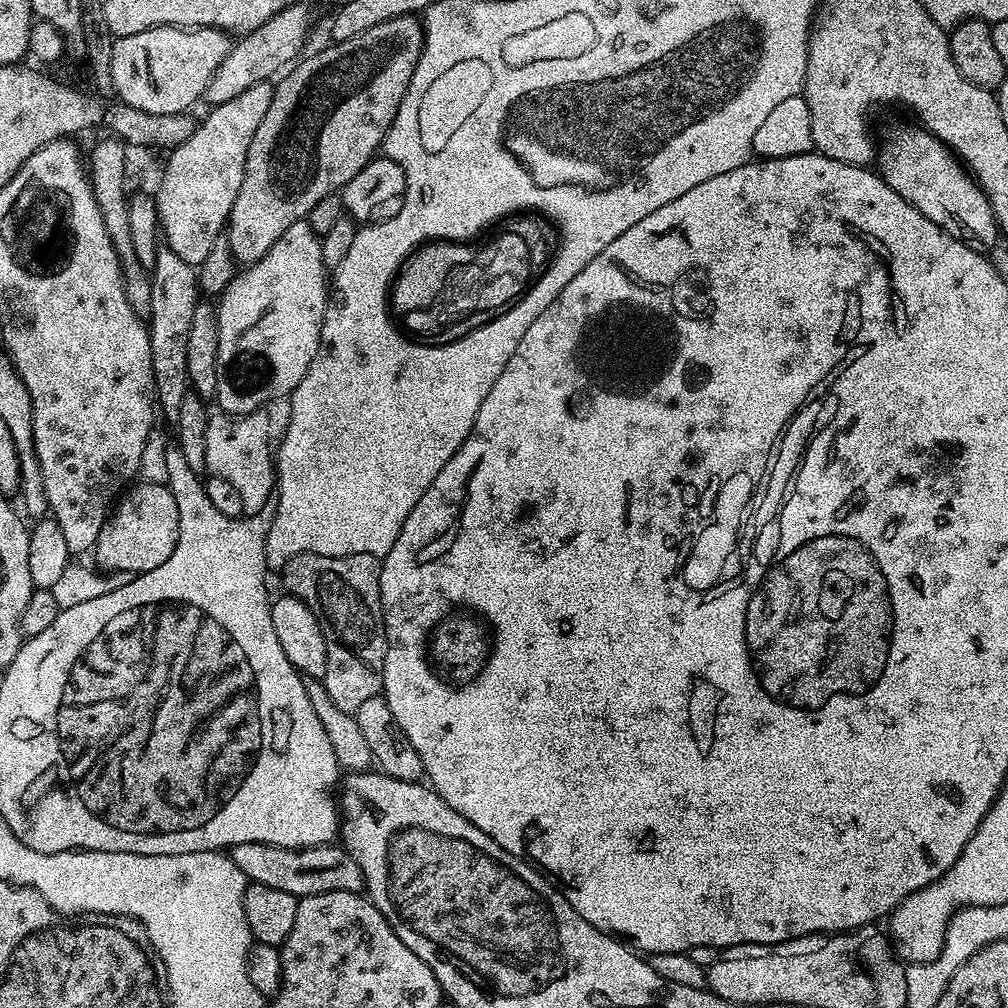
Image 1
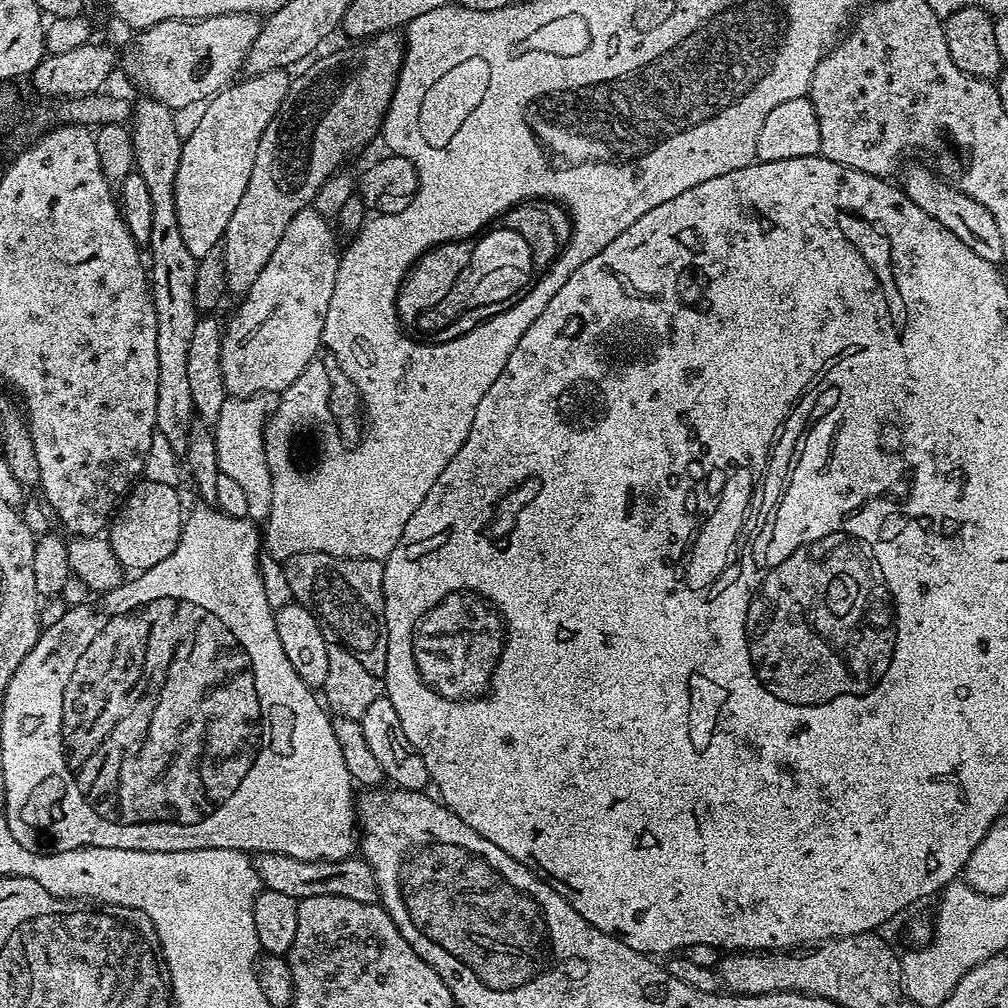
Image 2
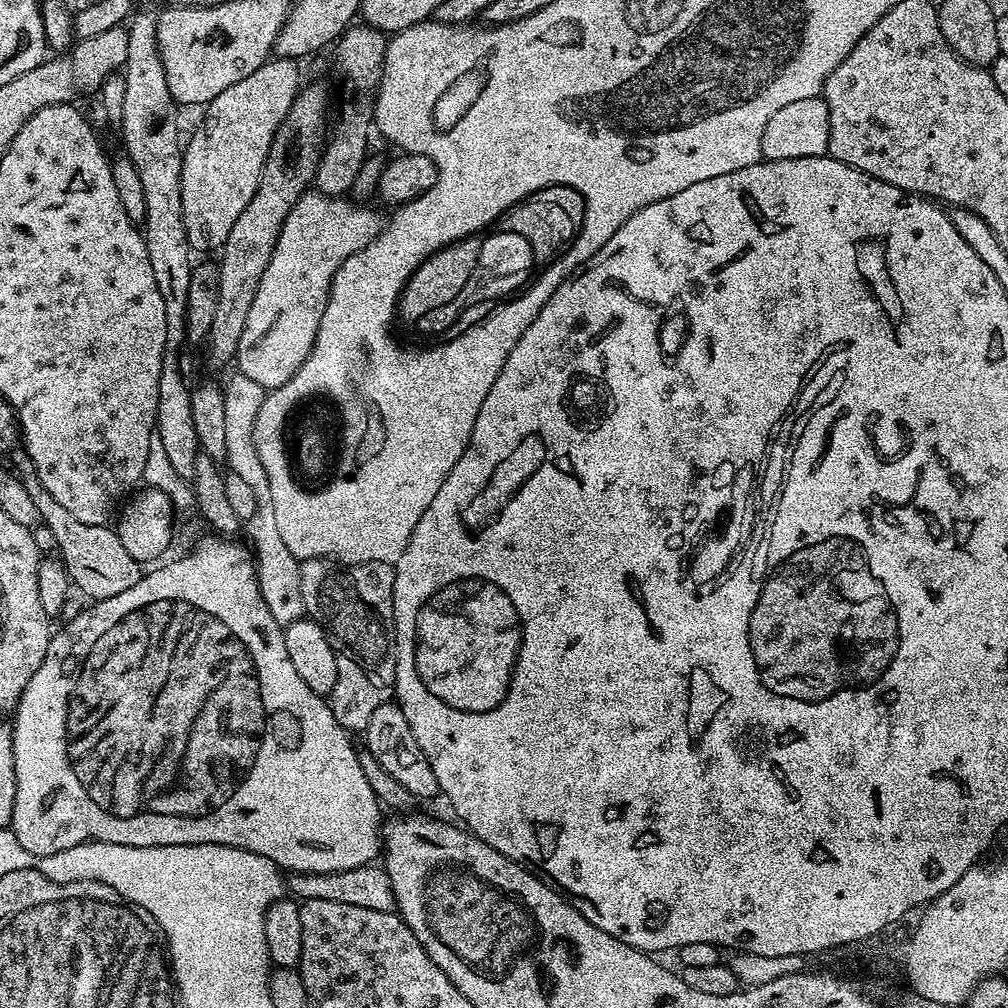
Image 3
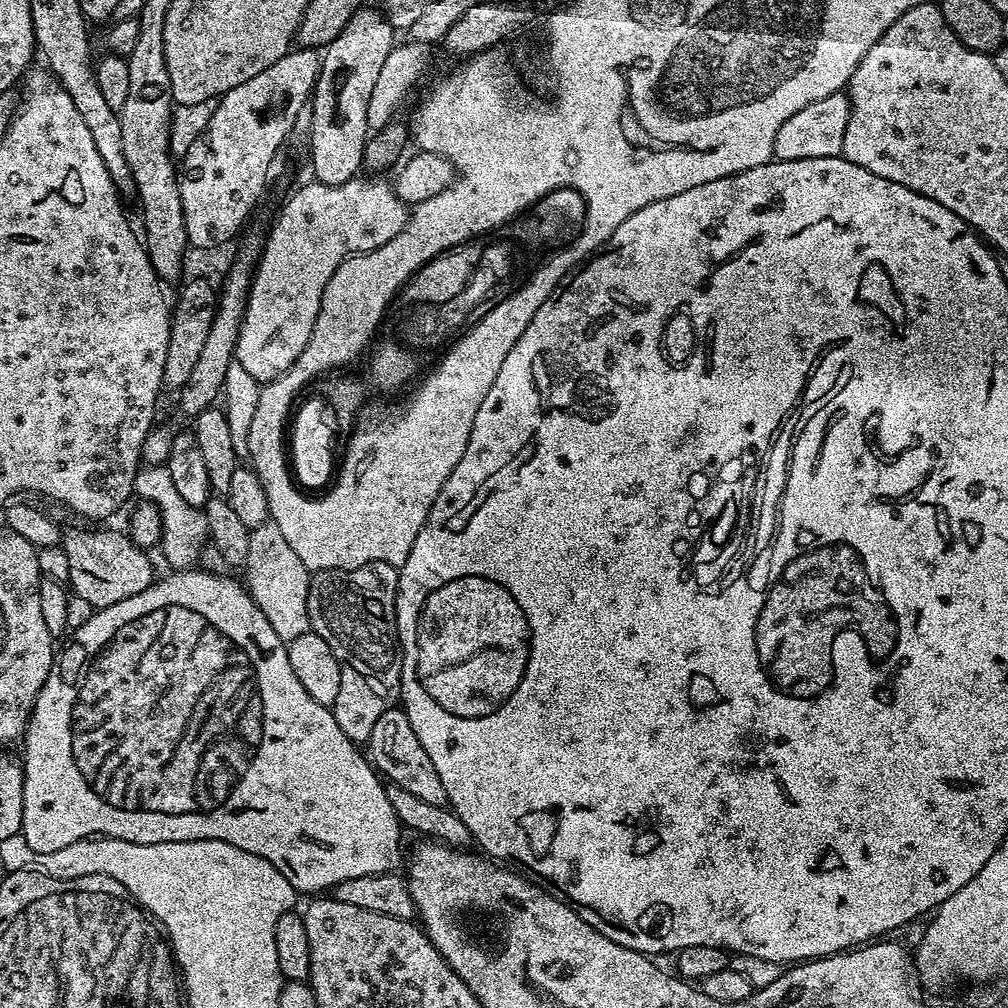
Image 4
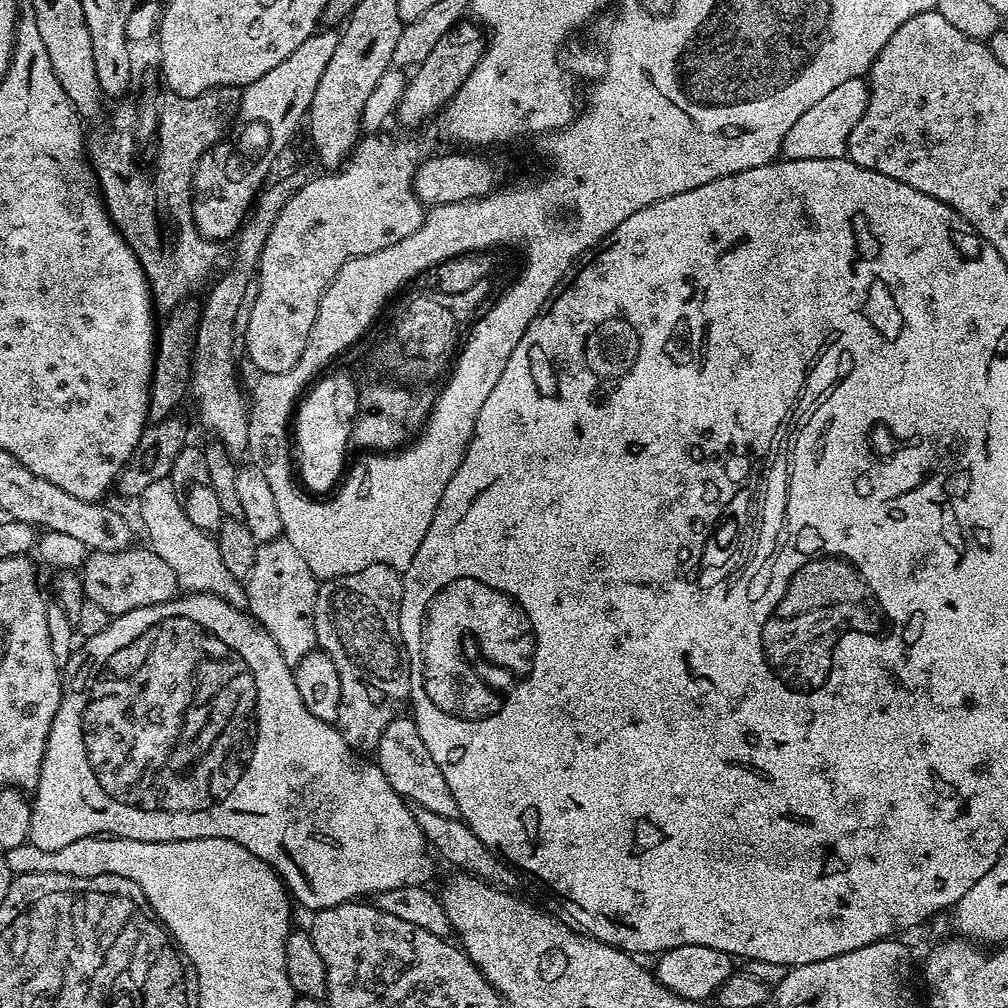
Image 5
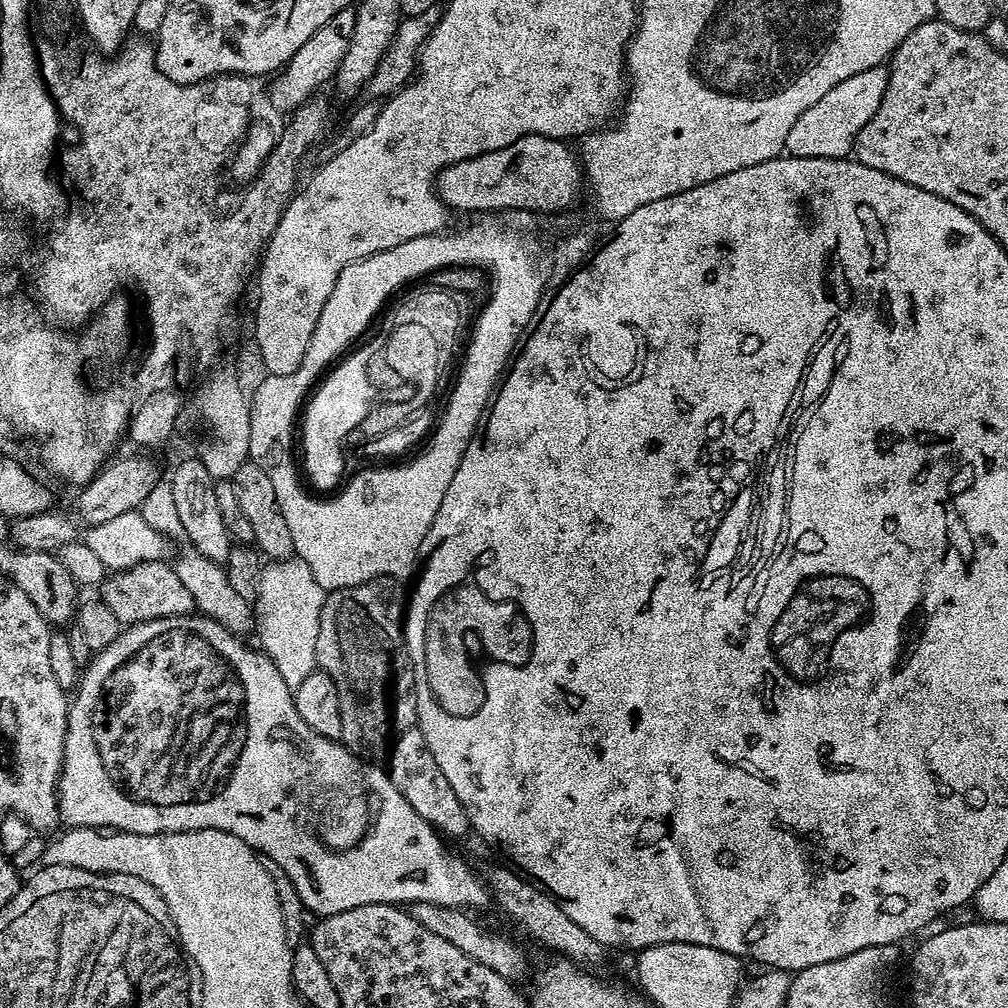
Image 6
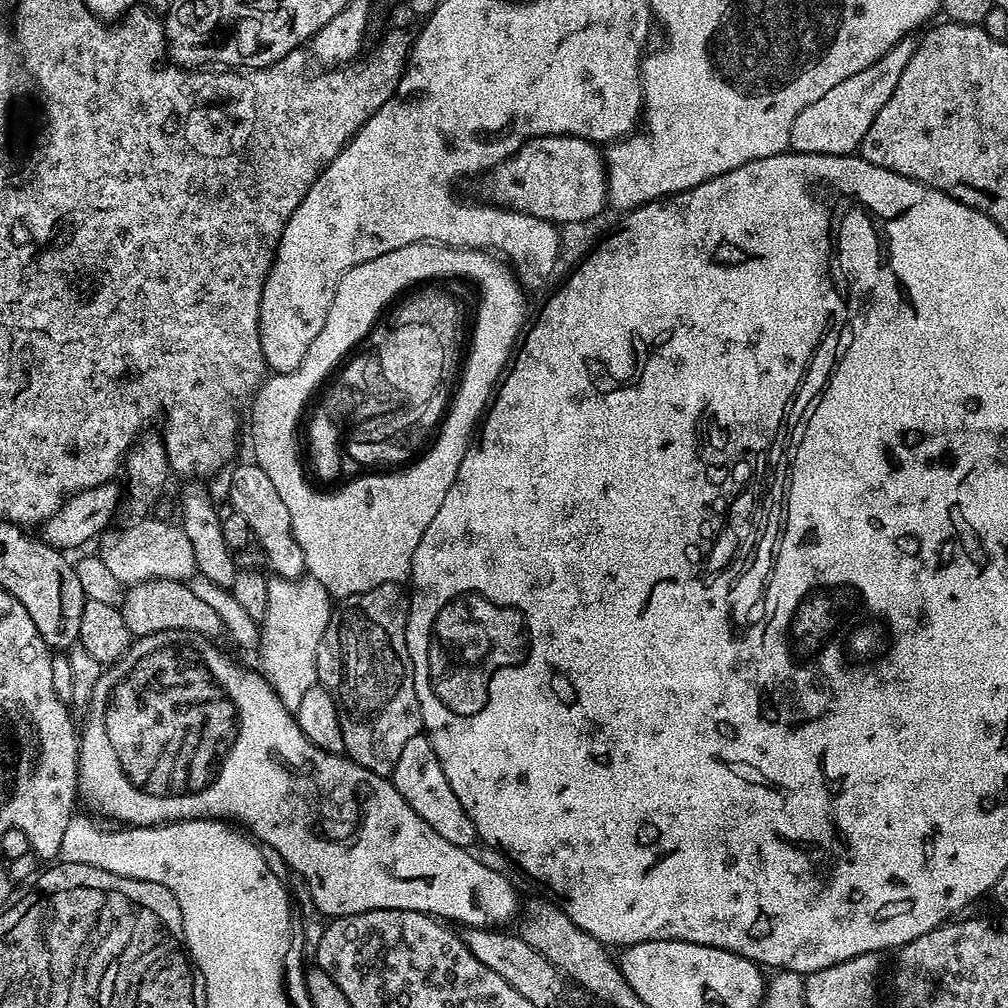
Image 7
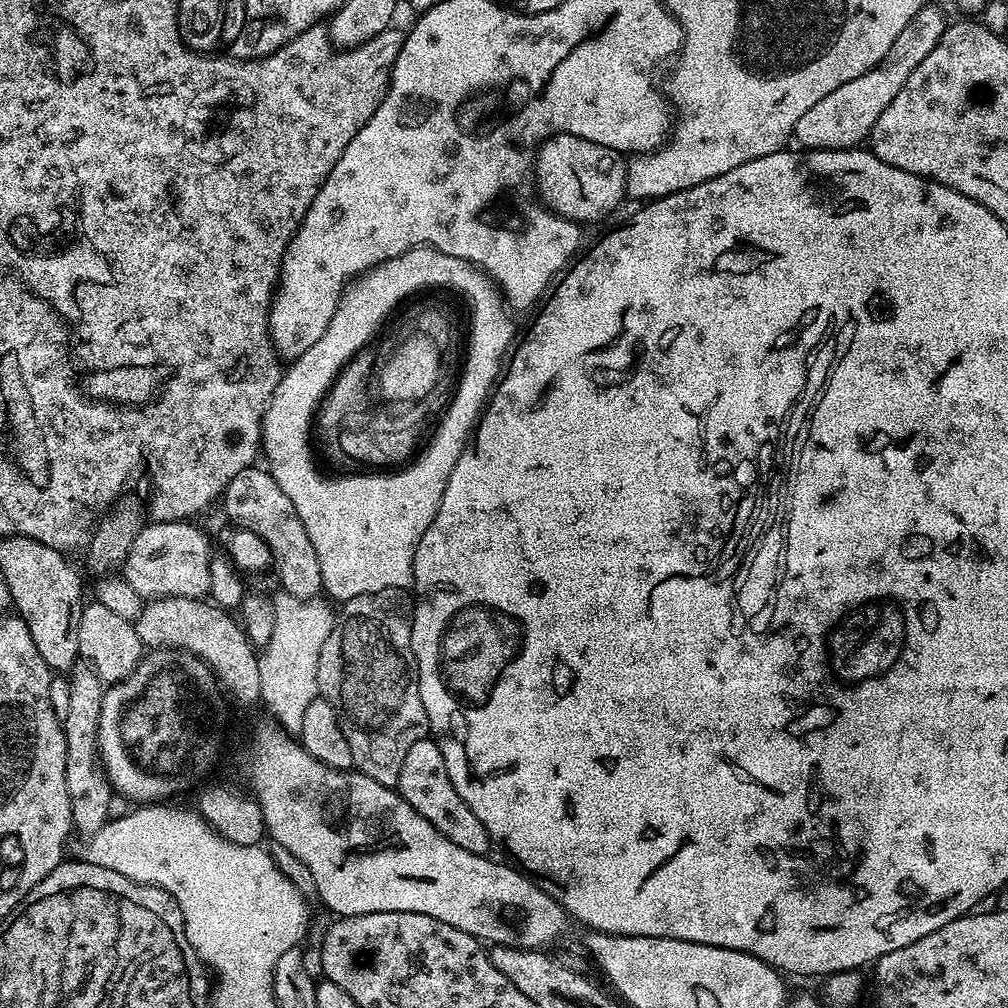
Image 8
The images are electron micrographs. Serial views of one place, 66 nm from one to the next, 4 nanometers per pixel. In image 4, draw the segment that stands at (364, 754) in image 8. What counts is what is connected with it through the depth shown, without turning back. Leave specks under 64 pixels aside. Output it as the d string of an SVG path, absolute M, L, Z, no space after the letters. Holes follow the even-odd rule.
M379 560L350 570L331 568L317 572L310 582L308 623L311 631L326 638L326 646L334 650L334 658L338 658L342 670L342 686L338 690L338 698L332 703L332 713L342 734L358 746L367 745L378 718L382 718L386 710L397 707L400 700L402 653L400 636L396 632L396 587L399 577L397 565Z

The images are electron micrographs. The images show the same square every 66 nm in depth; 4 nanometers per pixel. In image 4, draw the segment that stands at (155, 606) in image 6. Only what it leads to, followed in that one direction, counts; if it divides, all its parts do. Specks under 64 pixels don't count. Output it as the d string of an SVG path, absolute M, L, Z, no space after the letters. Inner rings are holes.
M84 528L65 531L62 551L69 563L67 583L71 591L78 598L86 598L93 610L114 606L114 602L122 602L124 598L134 598L134 594L142 594L154 583L149 553L136 545L123 531L87 532Z

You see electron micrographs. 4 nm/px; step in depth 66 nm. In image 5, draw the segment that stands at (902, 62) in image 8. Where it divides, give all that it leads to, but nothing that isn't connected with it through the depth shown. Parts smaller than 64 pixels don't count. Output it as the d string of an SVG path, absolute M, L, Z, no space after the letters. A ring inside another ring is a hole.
M857 78L842 82L835 90L830 90L826 98L814 102L794 126L786 133L782 156L785 160L805 160L806 158L838 158L848 151L850 134L862 114L866 114L868 105L868 82L867 79Z

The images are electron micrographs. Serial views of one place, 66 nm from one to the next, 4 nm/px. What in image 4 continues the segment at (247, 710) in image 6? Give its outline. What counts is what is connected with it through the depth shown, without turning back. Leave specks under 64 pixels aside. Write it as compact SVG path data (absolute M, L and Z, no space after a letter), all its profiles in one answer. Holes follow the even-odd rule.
M189 570L189 571L173 571L173 572L172 572L172 573L171 573L171 574L168 574L168 575L170 575L170 576L168 576L168 577L166 577L166 578L165 578L165 580L160 580L160 579L157 579L157 580L156 580L156 581L155 581L155 582L154 582L154 583L152 583L152 584L151 584L151 586L150 586L150 587L148 587L148 588L147 588L147 589L146 589L146 590L144 590L144 591L143 591L143 592L142 592L142 594L134 594L134 598L124 598L124 599L123 599L123 600L122 600L122 602L114 602L114 606L106 606L106 607L105 607L105 608L97 608L97 609L95 609L95 611L93 611L93 614L92 614L92 617L91 617L91 618L89 618L89 620L88 620L88 621L86 621L86 622L85 622L85 624L83 624L83 626L82 626L82 627L81 627L81 628L78 628L78 629L75 629L75 631L73 631L73 632L72 632L72 633L71 633L71 636L72 636L72 635L73 635L73 636L72 636L72 641L70 641L70 642L69 642L69 644L68 644L68 645L66 645L66 646L65 646L65 648L64 648L64 649L62 649L62 650L61 650L61 652L60 652L60 649L59 649L59 652L58 652L58 655L57 655L57 656L56 656L56 657L55 657L55 660L54 660L54 663L53 663L53 665L52 665L52 669L51 669L51 670L50 670L50 674L49 674L49 675L48 675L48 677L47 677L47 678L46 678L46 682L45 682L45 683L44 683L44 685L43 685L43 686L42 686L42 690L41 690L41 691L40 691L40 693L39 693L39 694L38 694L38 698L37 698L37 699L36 699L36 702L35 702L35 704L33 704L33 706L32 706L32 716L31 716L31 717L30 717L30 718L29 718L29 719L28 719L28 731L27 731L27 732L25 732L25 733L24 733L24 735L23 735L23 737L22 737L22 745L23 745L23 744L24 744L24 756L23 756L23 755L22 755L22 763L23 763L23 765L24 765L24 802L23 802L23 812L22 812L22 830L21 830L21 831L20 831L20 835L21 835L21 836L23 836L23 838L24 838L24 840L25 840L25 841L26 841L26 843L28 843L28 845L29 845L29 846L30 846L30 850L34 850L34 851L35 851L35 852L41 852L41 853L42 853L42 854L52 854L52 852L53 852L53 851L54 851L54 850L62 850L62 846L70 846L70 842L78 842L78 841L79 841L79 840L87 840L87 839L89 839L89 838L96 838L96 837L102 837L102 836L109 836L109 837L110 837L110 838L114 838L114 839L115 839L115 840L125 840L125 841L126 841L126 842L138 842L138 843L139 843L139 844L157 844L157 843L158 843L158 842L198 842L198 841L199 841L199 840L217 840L217 841L218 841L218 842L230 842L230 846L238 846L238 850L246 850L246 851L247 851L247 852L249 852L249 853L250 853L250 854L258 854L258 858L266 858L266 862L270 862L270 866L274 866L274 870L278 870L278 874L282 874L282 878L286 878L286 882L290 882L290 886L294 886L294 887L295 887L295 888L296 888L296 891L297 891L297 893L300 893L300 894L304 894L304 892L316 892L316 893L312 893L312 894L324 894L324 893L327 893L327 892L328 892L328 891L329 891L329 890L331 890L331 889L334 889L334 888L336 888L336 887L338 887L338 886L339 886L339 885L340 885L340 884L341 884L341 883L342 883L342 882L350 882L350 878L366 878L366 877L367 877L367 876L369 876L369 875L370 875L370 874L382 874L382 873L383 873L383 872L390 872L390 871L393 871L393 870L396 870L396 869L399 869L399 867L398 867L398 866L399 866L399 864L400 864L400 867L401 867L401 864L402 864L402 856L401 856L401 860L400 860L400 832L401 832L401 833L402 833L402 825L401 825L401 823L400 823L400 819L399 819L399 818L398 818L398 814L396 814L396 813L395 813L395 812L394 812L394 806L390 806L390 798L386 798L386 784L385 784L385 781L384 781L384 780L383 780L383 779L381 779L381 777L380 777L380 776L379 776L379 775L378 775L378 773L377 773L377 771L376 771L376 769L375 769L375 767L374 767L374 765L373 765L373 763L372 763L372 761L371 761L371 759L369 759L369 757L368 757L368 756L367 756L367 755L365 755L365 753L364 753L364 752L363 752L363 751L361 751L361 749L360 749L360 748L359 748L359 747L358 747L358 745L356 745L356 743L354 743L354 742L353 742L353 740L351 740L351 739L350 739L350 738L346 738L346 734L342 734L342 730L341 730L341 728L339 728L339 727L338 727L338 722L337 722L337 721L336 721L336 719L335 719L335 718L334 718L334 714L333 714L333 713L332 713L332 709L331 709L331 708L327 708L327 707L326 707L326 706L322 706L322 705L321 705L321 704L319 704L319 703L318 703L318 702L314 702L314 698L310 698L310 694L306 694L306 690L305 690L305 688L303 688L303 687L302 687L302 682L298 682L298 678L297 678L297 676L295 676L295 674L294 674L294 669L292 669L292 668L291 668L291 666L290 666L290 658L289 658L289 657L288 657L288 645L287 645L287 643L286 643L286 642L285 642L285 640L283 640L283 639L282 639L282 638L278 638L278 634L274 634L274 626L270 626L270 621L268 621L268 619L267 619L267 618L266 618L266 614L262 614L262 610L258 610L258 606L257 606L257 605L256 605L256 603L255 603L255 602L254 602L254 598L253 598L253 597L252 597L252 596L251 596L251 594L249 594L249 592L248 592L248 590L247 590L247 587L245 587L245 585L244 585L244 584L243 584L243 583L241 583L241 581L240 581L240 580L239 580L239 579L237 579L237 580L238 580L238 581L236 581L236 580L231 580L231 578L230 578L230 577L228 577L228 576L215 576L215 574L214 574L214 573L212 573L212 572L198 572L198 571L199 571L199 570ZM180 708L188 708L188 709L186 709L186 710L185 710L185 712L184 712L184 716L185 716L185 718L186 718L186 719L188 719L188 721L186 721L186 722L185 722L185 724L184 724L184 733L182 733L182 734L181 734L181 736L180 736Z

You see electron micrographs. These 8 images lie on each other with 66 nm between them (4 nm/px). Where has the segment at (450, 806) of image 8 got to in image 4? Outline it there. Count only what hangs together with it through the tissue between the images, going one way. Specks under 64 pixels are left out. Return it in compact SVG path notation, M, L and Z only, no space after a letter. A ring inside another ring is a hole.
M403 707L386 710L386 714L378 718L378 723L374 725L374 731L368 739L366 752L377 773L385 781L398 785L402 790L406 790L406 794L422 798L422 802L441 806L448 804L442 778L438 778L438 770L434 770L434 762L430 762L430 754L426 754L422 742L418 742L418 734L414 734L414 726L410 726L410 718Z

